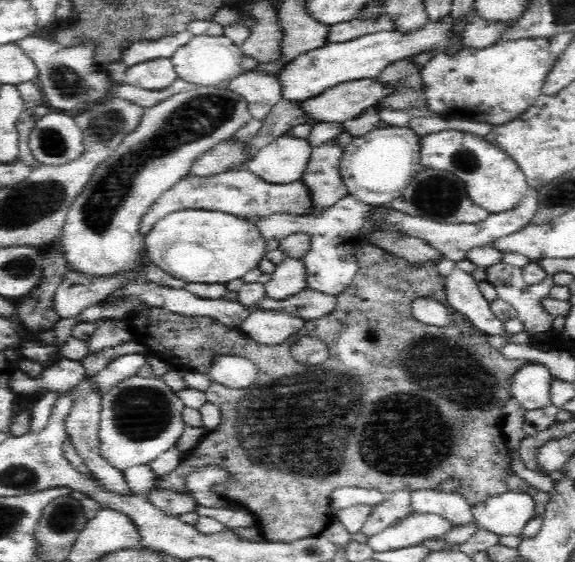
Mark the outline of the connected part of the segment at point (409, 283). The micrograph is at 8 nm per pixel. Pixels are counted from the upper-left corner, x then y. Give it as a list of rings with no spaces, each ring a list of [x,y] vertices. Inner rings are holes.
[[[360,242],[355,249],[355,261],[357,261],[357,273],[355,273],[353,282],[349,284],[349,287],[336,296],[338,304],[334,308],[333,312],[329,312],[325,316],[318,319],[308,320],[301,323],[301,330],[295,334],[289,336],[287,340],[281,341],[277,344],[263,344],[247,337],[240,329],[235,327],[223,326],[223,323],[219,322],[215,317],[212,316],[193,316],[193,315],[182,315],[175,311],[170,311],[159,307],[149,307],[144,304],[139,312],[135,312],[129,320],[131,320],[131,326],[133,328],[133,340],[139,341],[139,343],[145,346],[151,346],[149,350],[151,353],[156,354],[159,358],[167,358],[167,354],[173,354],[173,360],[166,362],[169,367],[182,368],[186,370],[196,369],[204,374],[210,372],[211,362],[215,356],[227,355],[227,356],[243,356],[248,360],[251,360],[258,369],[257,380],[249,387],[245,388],[223,388],[223,384],[211,381],[207,387],[207,400],[209,403],[219,407],[222,414],[221,422],[214,431],[207,432],[206,435],[201,439],[201,442],[190,452],[187,456],[183,456],[179,466],[165,474],[165,476],[158,476],[154,490],[157,491],[173,491],[179,494],[190,494],[187,489],[187,476],[191,474],[196,468],[201,468],[207,465],[217,464],[221,465],[227,470],[233,473],[233,480],[237,480],[237,485],[228,486],[215,486],[211,487],[211,490],[215,494],[223,496],[231,504],[235,504],[240,508],[251,511],[257,519],[258,530],[261,531],[261,536],[269,541],[277,542],[291,542],[293,540],[301,540],[301,538],[315,536],[323,534],[326,530],[327,525],[333,518],[330,510],[330,494],[335,488],[342,486],[358,486],[359,488],[377,489],[384,492],[387,495],[391,495],[397,490],[406,490],[407,492],[415,492],[417,490],[435,490],[435,488],[441,488],[447,480],[454,480],[456,482],[456,491],[465,499],[471,507],[475,507],[484,504],[489,498],[497,496],[503,493],[524,493],[531,488],[531,483],[523,478],[517,476],[517,473],[513,472],[511,468],[511,460],[509,460],[508,442],[505,440],[502,426],[505,414],[503,414],[503,408],[507,404],[507,400],[513,398],[512,386],[513,377],[518,374],[525,366],[539,365],[541,364],[537,360],[508,360],[505,359],[501,353],[491,345],[488,341],[488,335],[483,336],[483,332],[479,332],[475,326],[471,326],[470,320],[452,320],[445,326],[428,325],[415,320],[412,315],[411,302],[419,296],[427,296],[433,298],[439,303],[448,306],[447,298],[445,295],[445,282],[446,278],[439,272],[440,266],[438,262],[423,263],[412,263],[404,259],[399,259],[395,256],[389,255],[387,252],[380,250],[379,248],[369,244],[367,242]],[[193,326],[199,326],[201,330],[205,332],[189,332],[189,356],[185,358],[179,358],[177,354],[181,352],[187,352],[185,346],[173,346],[173,348],[155,348],[155,346],[163,346],[163,340],[165,340],[165,346],[167,342],[173,344],[173,342],[179,342],[179,332],[183,330],[189,330]],[[383,327],[385,329],[395,329],[395,332],[389,332],[391,339],[391,348],[395,352],[391,352],[389,348],[389,340],[385,338],[383,334]],[[301,336],[316,336],[324,343],[327,344],[330,352],[330,357],[316,366],[305,366],[299,364],[295,358],[291,355],[291,346],[295,344]],[[371,428],[371,444],[365,444],[367,440],[367,430]]]

